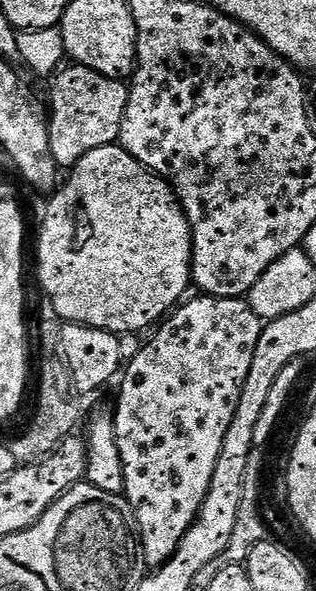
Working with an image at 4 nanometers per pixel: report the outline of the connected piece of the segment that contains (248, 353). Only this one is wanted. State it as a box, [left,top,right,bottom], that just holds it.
[113,297,263,568]

